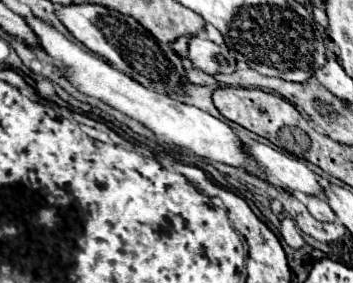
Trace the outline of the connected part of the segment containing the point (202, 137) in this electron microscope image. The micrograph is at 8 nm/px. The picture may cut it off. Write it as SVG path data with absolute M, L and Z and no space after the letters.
M26 17L26 21L30 23L30 27L34 27L34 33L38 35L38 39L42 43L42 49L62 65L62 73L80 91L84 91L84 93L88 93L92 97L98 97L104 103L112 105L114 109L126 113L128 117L144 123L148 129L152 129L156 133L158 139L162 139L166 143L174 143L178 147L190 149L192 153L196 153L200 157L206 157L206 159L212 159L212 161L242 169L248 175L252 175L252 177L256 177L256 179L260 179L264 183L270 183L266 173L258 167L258 161L254 159L254 155L246 149L240 135L226 121L216 119L216 117L212 117L210 113L206 113L206 111L202 111L198 107L180 103L180 101L176 101L176 99L172 99L168 95L160 95L156 91L150 91L150 89L142 87L138 81L128 77L126 73L118 71L116 67L112 67L110 63L106 63L98 55L94 55L90 51L84 51L78 45L74 45L72 41L68 41L64 35L60 35L54 27L46 25L44 21L40 21L36 17L30 17L30 19Z

